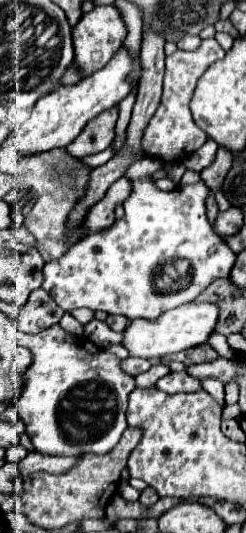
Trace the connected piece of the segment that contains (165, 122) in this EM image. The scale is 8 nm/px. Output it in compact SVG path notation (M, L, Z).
M210 38L210 40L202 40L202 46L194 52L176 50L172 56L166 58L162 104L156 110L156 114L152 116L150 124L146 126L144 138L142 138L142 146L146 148L146 152L150 156L156 156L164 162L178 162L178 160L186 158L188 154L192 154L194 150L198 150L206 142L208 136L202 128L196 126L188 104L194 96L194 88L196 88L198 78L208 70L210 64L214 64L218 58L224 58L224 54L226 52L220 48L220 44L214 38Z

